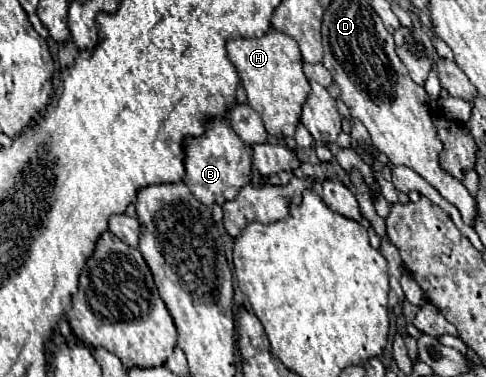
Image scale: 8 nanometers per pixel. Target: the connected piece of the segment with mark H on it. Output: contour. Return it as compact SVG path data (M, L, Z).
M269 30L261 38L233 38L227 42L229 60L235 64L241 84L247 92L247 102L261 114L271 136L293 136L299 124L301 106L307 100L311 86L303 74L303 58L297 42L287 34Z

